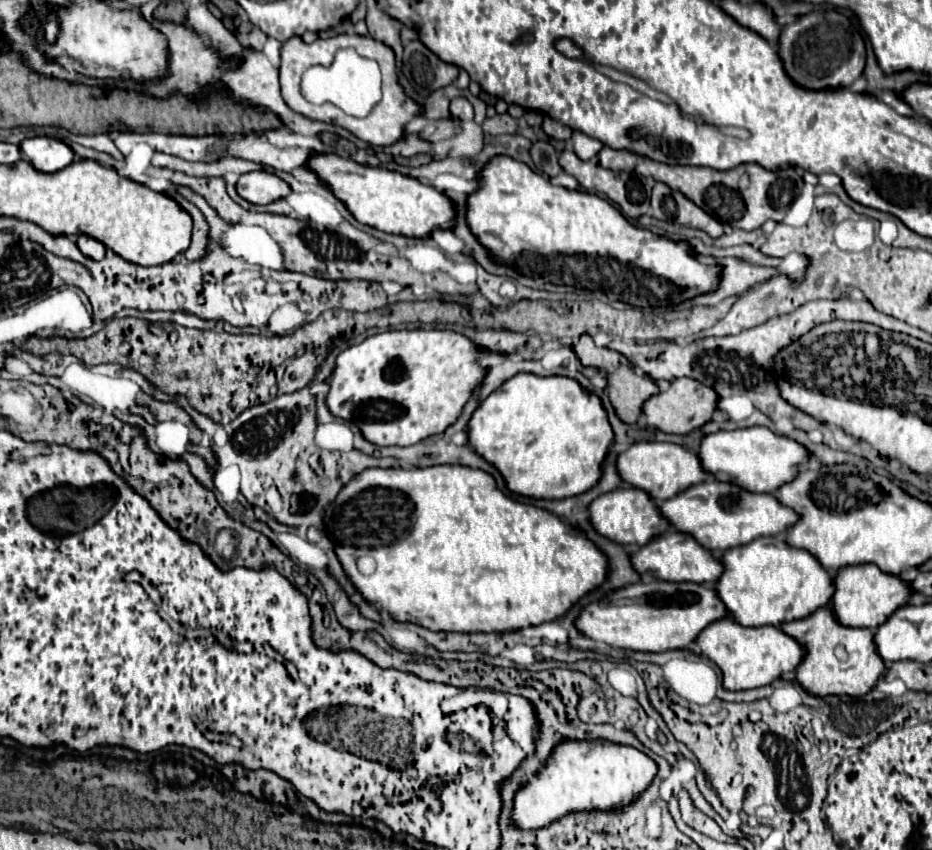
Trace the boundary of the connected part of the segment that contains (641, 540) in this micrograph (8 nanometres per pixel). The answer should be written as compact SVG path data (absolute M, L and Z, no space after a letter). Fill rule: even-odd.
M624 485L616 487L610 493L596 497L588 505L588 519L590 519L590 525L600 535L604 535L606 539L610 539L618 545L642 547L644 543L648 543L648 539L652 539L652 535L660 535L666 529L670 529L668 521L660 517L656 503L652 503L652 499L648 499L648 495L644 495L644 491L632 491L632 487L624 487Z

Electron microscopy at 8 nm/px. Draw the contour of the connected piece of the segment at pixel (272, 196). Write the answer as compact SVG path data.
M266 171L244 173L236 185L238 195L254 205L268 205L290 195L290 185Z

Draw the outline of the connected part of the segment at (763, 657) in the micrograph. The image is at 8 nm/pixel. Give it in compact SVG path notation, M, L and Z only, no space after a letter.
M724 617L710 623L698 637L696 645L704 657L714 661L722 669L724 689L754 689L780 679L782 673L792 675L800 659L804 657L804 647L792 637L784 635L778 627L740 627L732 619Z

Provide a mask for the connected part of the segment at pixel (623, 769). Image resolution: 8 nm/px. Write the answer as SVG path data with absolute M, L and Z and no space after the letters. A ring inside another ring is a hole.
M564 741L554 749L548 767L516 793L514 821L518 827L538 829L568 813L622 809L652 785L656 773L656 761L634 747L608 741Z

